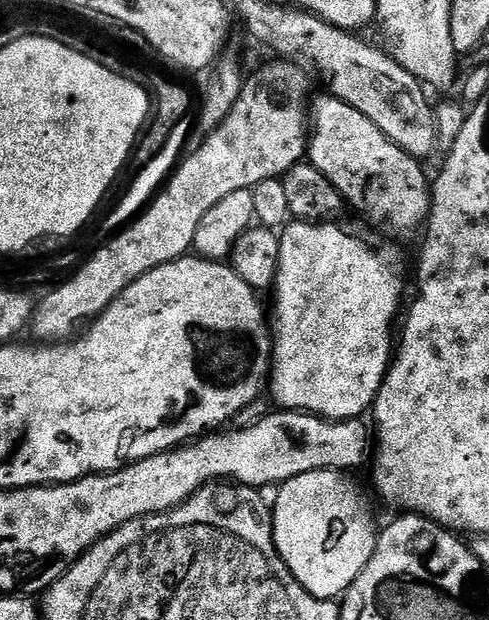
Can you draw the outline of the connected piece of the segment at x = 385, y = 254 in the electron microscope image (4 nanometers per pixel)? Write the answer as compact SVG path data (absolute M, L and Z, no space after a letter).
M299 220L293 221L291 224L283 227L280 234L280 255L278 256L278 272L276 273L275 283L270 291L272 297L272 306L270 302L270 329L272 332L272 368L270 371L270 394L272 390L272 398L277 403L277 407L286 410L303 410L310 414L319 414L321 418L326 418L334 422L343 422L346 418L360 418L364 413L375 403L376 394L380 390L380 385L384 382L384 376L388 372L390 359L394 354L394 334L392 338L392 321L396 318L396 309L400 306L400 297L404 294L404 258L400 255L400 250L396 246L375 246L372 242L363 242L356 234L351 234L344 226L339 226L339 221L325 220L319 222L301 222Z

